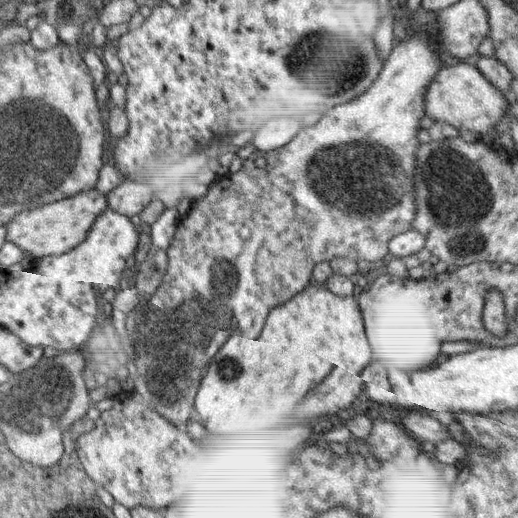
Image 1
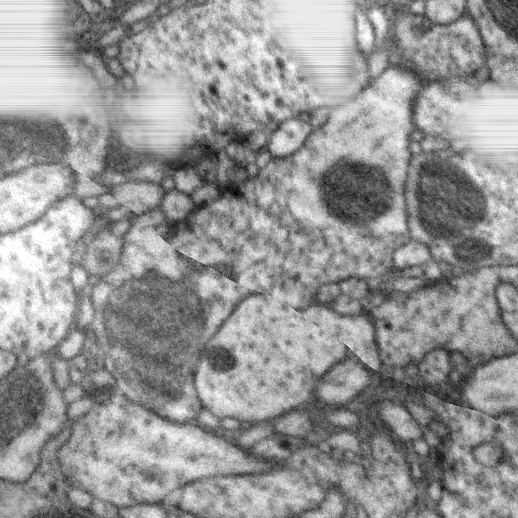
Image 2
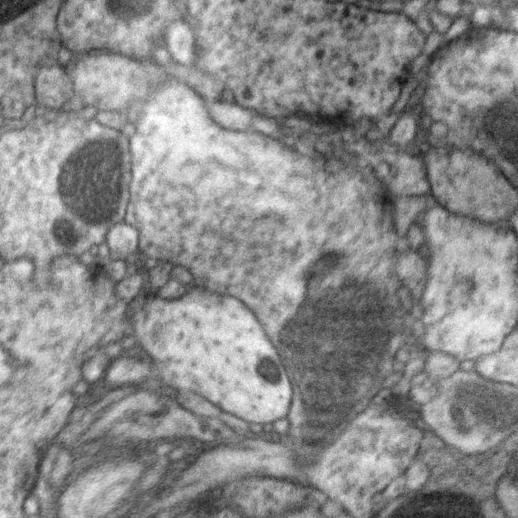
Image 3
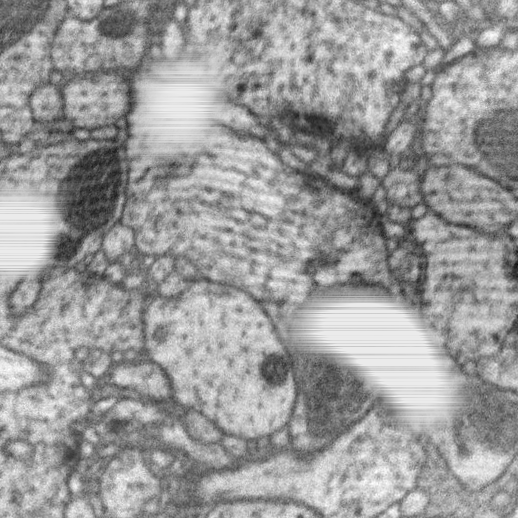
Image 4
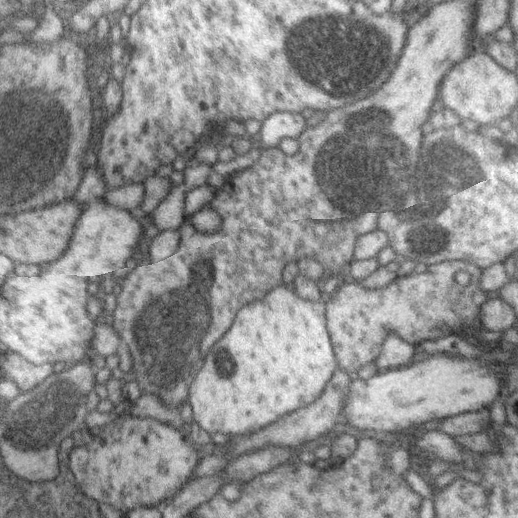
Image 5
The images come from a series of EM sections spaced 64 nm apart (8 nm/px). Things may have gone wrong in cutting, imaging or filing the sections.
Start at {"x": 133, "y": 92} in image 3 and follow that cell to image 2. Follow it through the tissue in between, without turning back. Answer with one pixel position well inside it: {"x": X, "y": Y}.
{"x": 450, "y": 109}

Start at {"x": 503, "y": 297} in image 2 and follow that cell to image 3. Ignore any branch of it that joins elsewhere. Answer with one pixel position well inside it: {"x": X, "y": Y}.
{"x": 63, "y": 182}

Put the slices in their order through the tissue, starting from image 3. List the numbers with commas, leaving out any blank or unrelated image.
3, 4, 2, 1, 5

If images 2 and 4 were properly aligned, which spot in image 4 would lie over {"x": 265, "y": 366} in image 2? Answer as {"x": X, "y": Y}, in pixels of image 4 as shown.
{"x": 229, "y": 373}

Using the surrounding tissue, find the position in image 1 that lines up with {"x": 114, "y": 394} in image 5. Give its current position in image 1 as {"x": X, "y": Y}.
{"x": 115, "y": 388}

